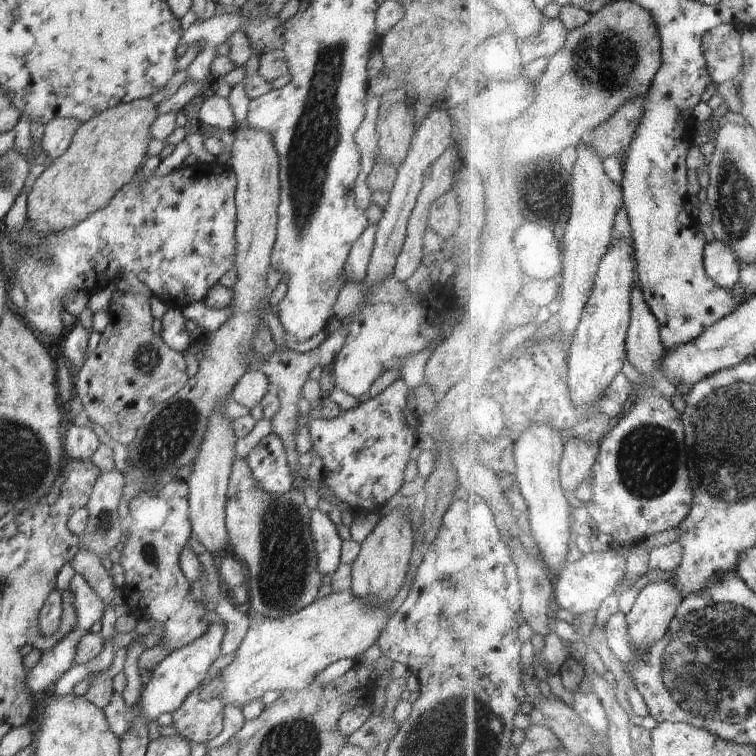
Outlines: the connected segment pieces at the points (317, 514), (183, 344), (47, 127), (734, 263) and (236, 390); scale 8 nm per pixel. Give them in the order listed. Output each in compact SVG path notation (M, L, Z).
M319 509L311 510L310 528L318 558L318 572L324 576L336 572L340 562L343 540L328 514Z
M169 307L166 314L161 318L162 340L176 352L185 353L188 348L193 347L194 335L186 330L187 318L181 309Z
M70 117L54 118L48 124L44 124L44 136L40 140L42 151L53 159L62 156L68 150L80 125L80 121Z
M715 239L708 243L708 254L705 254L705 264L708 274L716 278L722 288L734 290L736 284L741 282L742 264L738 254L726 242Z
M247 371L232 388L230 400L236 401L240 406L251 410L258 404L272 387L265 374L260 371Z

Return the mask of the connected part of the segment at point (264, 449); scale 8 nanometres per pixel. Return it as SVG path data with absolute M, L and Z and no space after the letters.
M270 433L246 456L248 466L260 490L266 494L286 494L292 489L293 476L286 450L277 434Z

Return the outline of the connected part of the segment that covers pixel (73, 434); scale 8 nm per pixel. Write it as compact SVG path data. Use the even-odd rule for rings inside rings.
M73 424L65 431L65 434L63 447L67 460L90 460L101 444L98 436L90 427Z

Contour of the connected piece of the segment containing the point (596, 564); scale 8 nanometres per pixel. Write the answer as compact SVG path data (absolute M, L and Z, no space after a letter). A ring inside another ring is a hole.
M609 550L581 555L578 561L566 565L556 584L556 600L562 608L574 616L584 616L592 610L598 610L606 598L618 593L624 576L627 574L627 561L621 550Z

